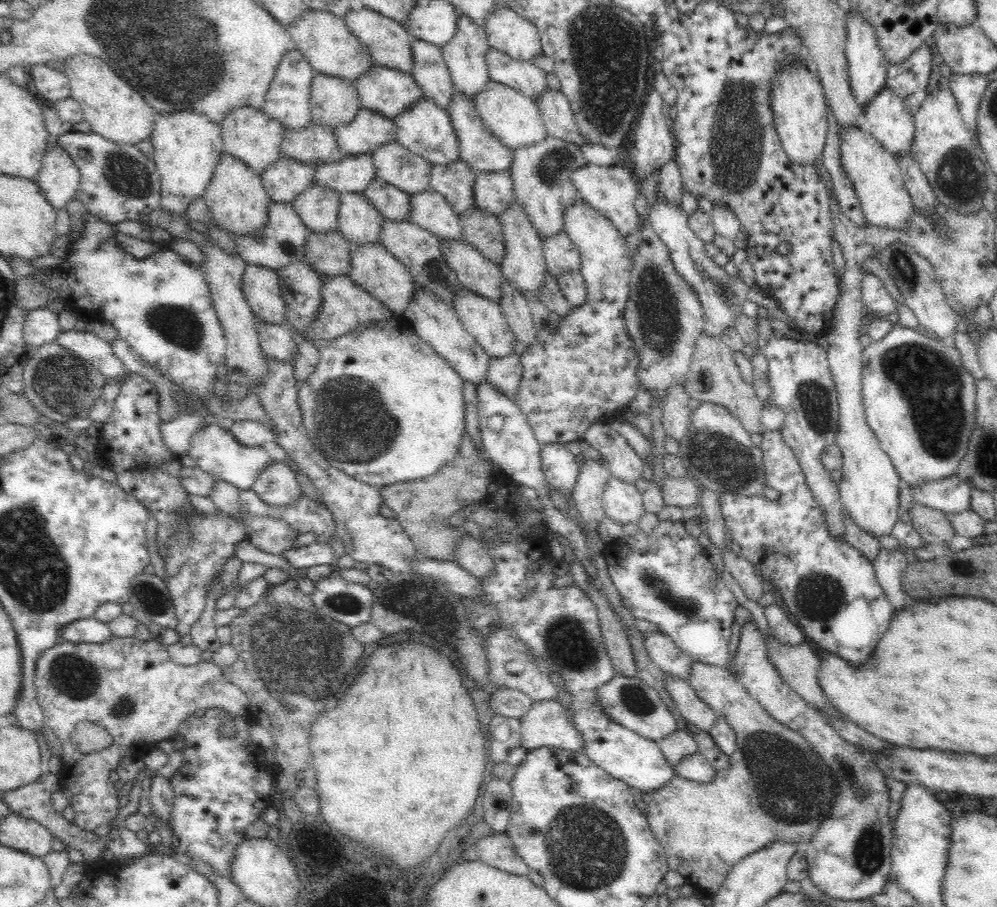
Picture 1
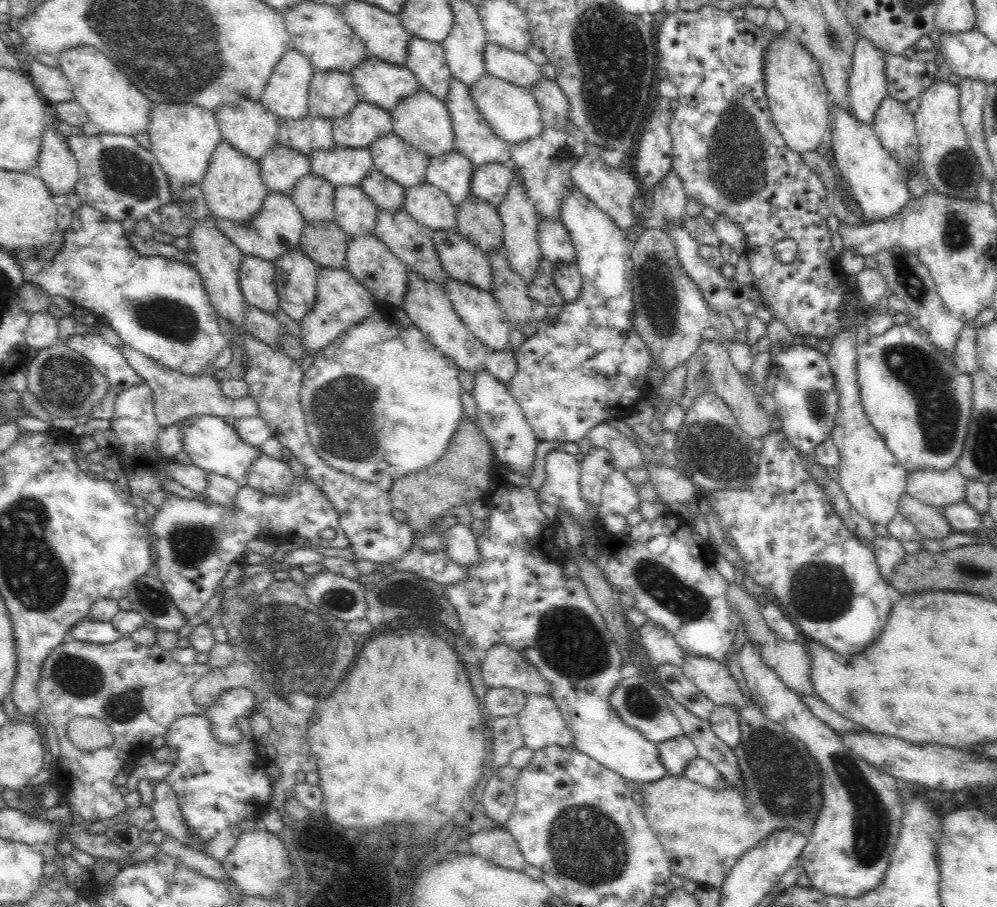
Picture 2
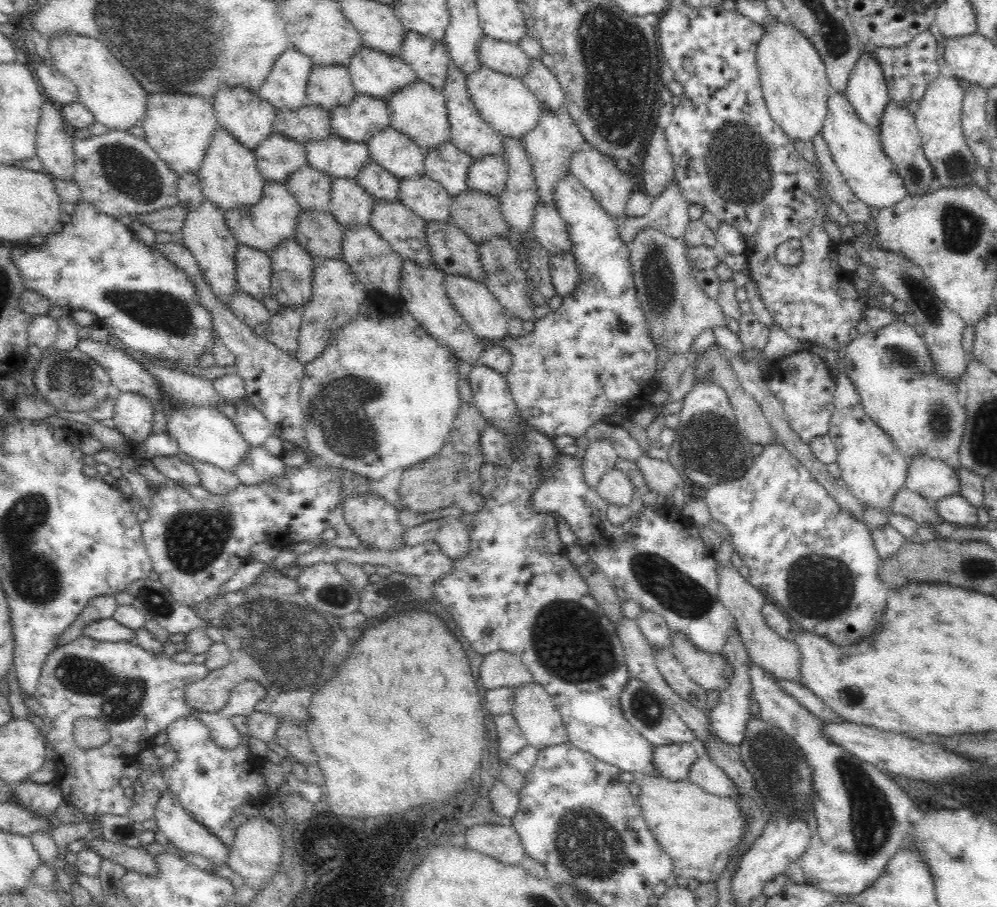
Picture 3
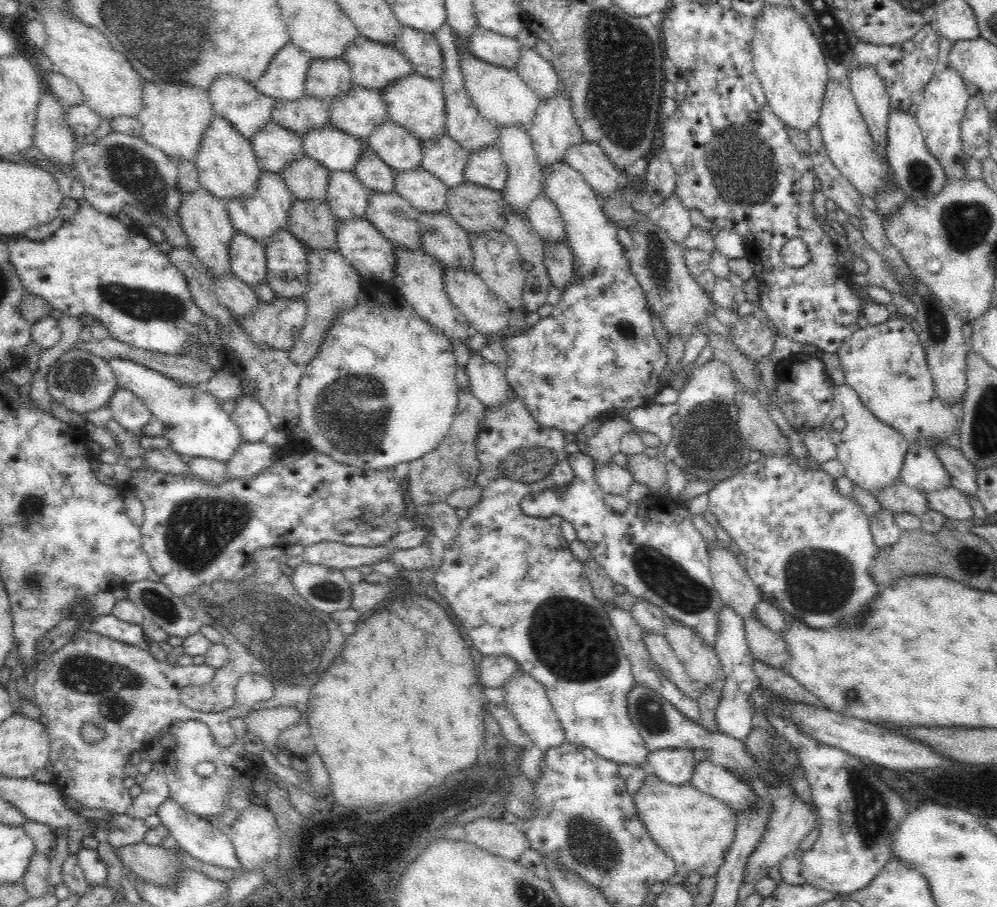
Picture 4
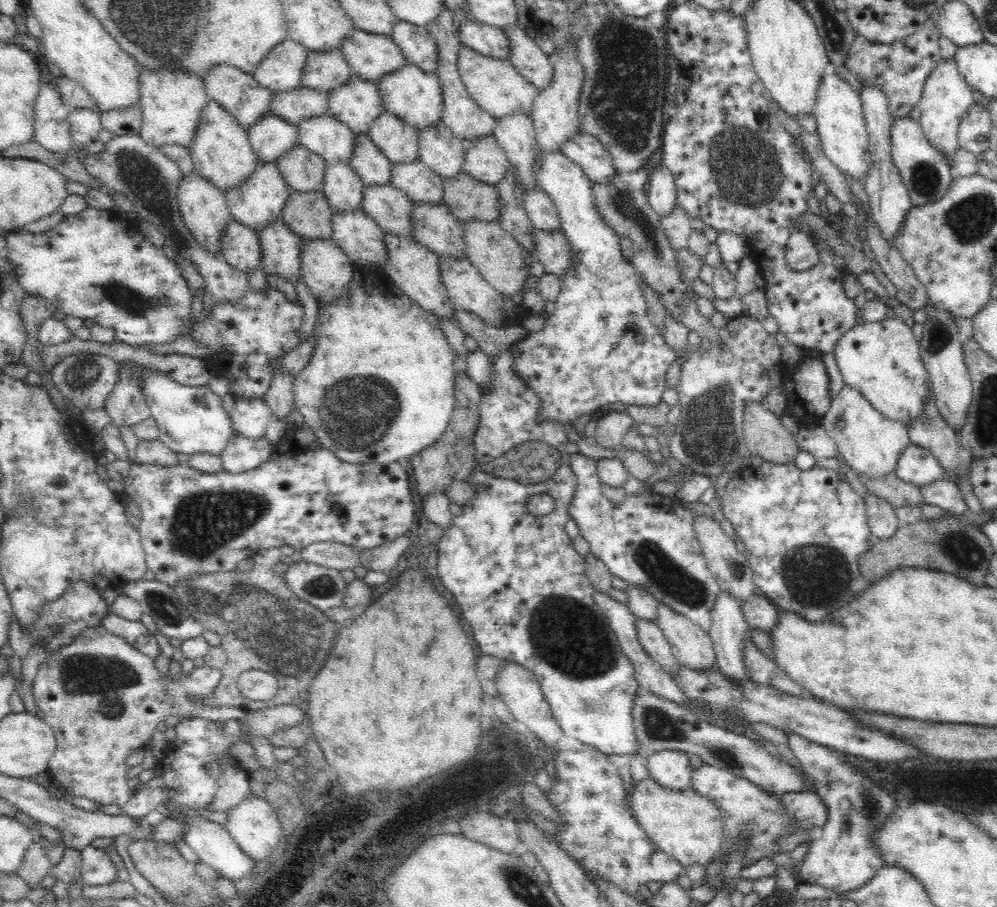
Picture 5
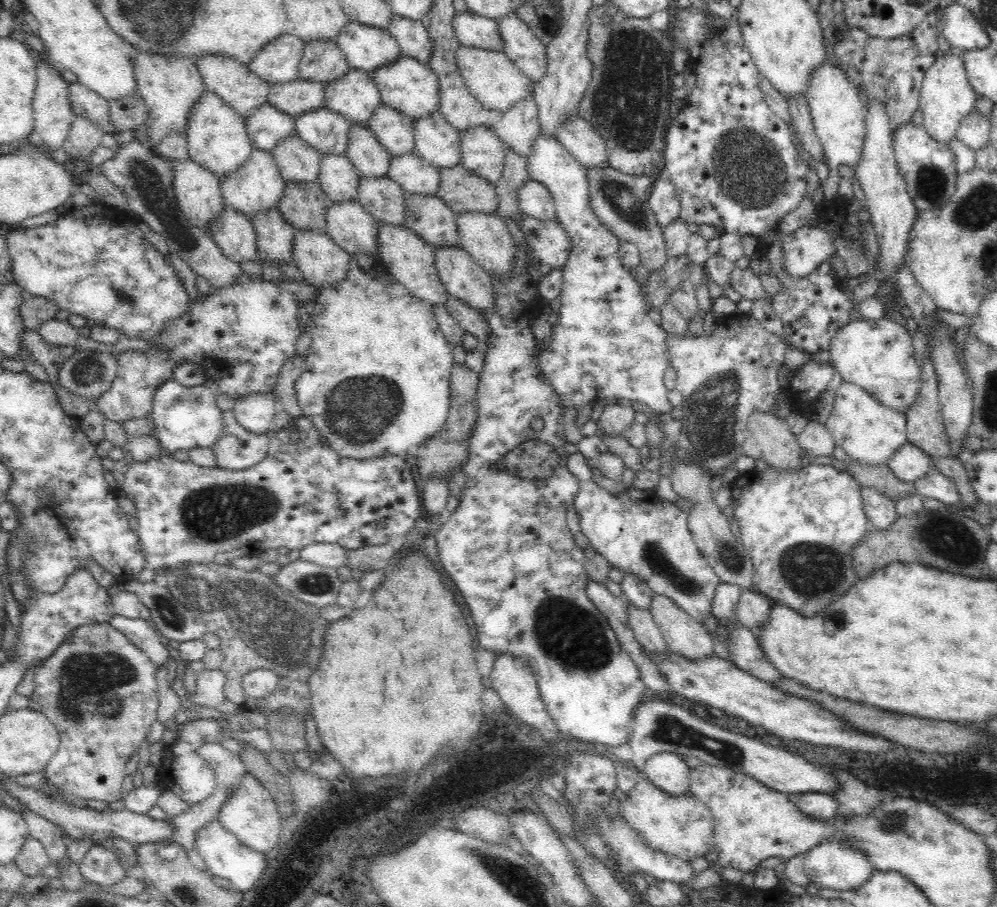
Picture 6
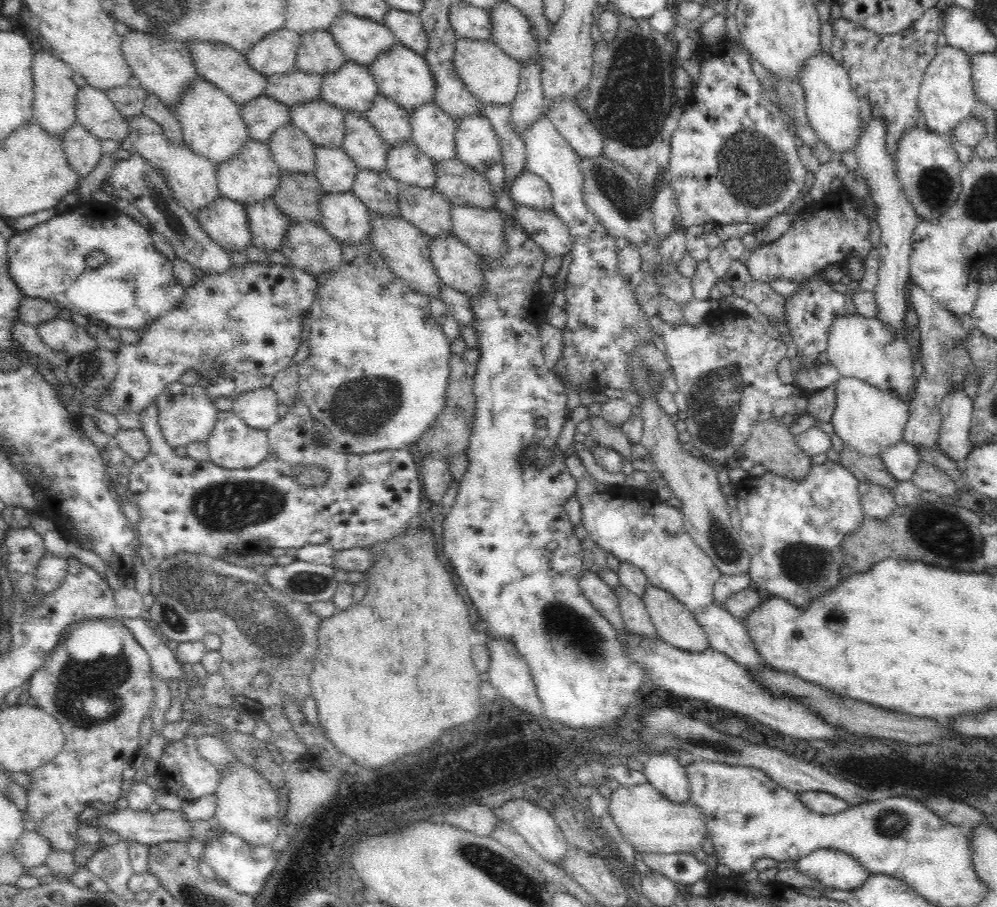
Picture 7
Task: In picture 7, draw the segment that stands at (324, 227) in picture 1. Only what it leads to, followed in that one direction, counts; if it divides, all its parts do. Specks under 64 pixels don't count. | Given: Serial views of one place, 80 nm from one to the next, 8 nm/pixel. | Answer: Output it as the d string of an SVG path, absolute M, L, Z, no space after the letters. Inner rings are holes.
M292 124L280 127L268 145L282 175L315 174L315 146L300 128Z

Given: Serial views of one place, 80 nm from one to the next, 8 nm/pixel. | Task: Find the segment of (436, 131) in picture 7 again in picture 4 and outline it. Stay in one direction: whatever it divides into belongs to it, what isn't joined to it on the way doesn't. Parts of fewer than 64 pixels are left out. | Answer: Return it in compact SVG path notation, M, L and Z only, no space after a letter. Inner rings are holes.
M447 133L421 143L421 153L421 168L436 176L448 189L465 182L464 170L471 154Z

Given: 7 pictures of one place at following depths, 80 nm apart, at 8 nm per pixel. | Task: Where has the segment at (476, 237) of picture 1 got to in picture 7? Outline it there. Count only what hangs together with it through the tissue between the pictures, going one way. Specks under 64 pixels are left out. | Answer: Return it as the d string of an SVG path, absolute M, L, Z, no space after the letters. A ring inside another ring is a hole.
M458 158L436 163L434 188L451 205L470 205L481 209L494 209L497 203L491 184L482 174L468 167Z

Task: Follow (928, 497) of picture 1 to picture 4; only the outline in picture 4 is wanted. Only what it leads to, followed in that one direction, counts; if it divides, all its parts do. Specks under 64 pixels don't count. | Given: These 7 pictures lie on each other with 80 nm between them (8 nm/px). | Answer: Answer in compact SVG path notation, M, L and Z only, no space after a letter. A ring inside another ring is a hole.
M911 444L902 465L901 480L906 485L930 494L952 486L951 476L932 448Z

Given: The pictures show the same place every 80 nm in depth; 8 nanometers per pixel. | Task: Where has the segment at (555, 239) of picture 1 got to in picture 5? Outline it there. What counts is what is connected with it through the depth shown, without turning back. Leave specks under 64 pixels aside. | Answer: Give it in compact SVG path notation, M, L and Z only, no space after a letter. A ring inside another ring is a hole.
M540 187L523 196L523 205L533 227L542 231L562 231L556 205Z

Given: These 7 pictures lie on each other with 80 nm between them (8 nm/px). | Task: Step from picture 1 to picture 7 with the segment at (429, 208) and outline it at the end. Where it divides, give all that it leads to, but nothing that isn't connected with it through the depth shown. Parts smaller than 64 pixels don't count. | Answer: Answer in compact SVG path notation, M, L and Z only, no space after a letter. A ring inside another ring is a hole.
M413 142L388 149L386 171L406 187L434 188L437 180L435 163Z

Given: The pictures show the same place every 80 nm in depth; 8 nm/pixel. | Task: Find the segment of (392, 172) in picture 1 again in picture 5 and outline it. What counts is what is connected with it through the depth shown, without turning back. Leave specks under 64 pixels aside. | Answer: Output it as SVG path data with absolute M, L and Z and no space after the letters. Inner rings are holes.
M384 111L367 132L372 143L388 157L393 166L412 164L419 159L419 133L416 128L406 124Z

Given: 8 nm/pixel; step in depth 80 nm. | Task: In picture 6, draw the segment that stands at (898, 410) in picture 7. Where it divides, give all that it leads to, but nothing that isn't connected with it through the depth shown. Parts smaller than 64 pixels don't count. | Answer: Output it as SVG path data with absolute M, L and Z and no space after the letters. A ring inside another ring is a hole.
M843 382L837 390L824 426L835 440L835 446L843 448L847 458L862 465L888 465L898 448L908 443L906 415L884 407L870 393L849 382Z

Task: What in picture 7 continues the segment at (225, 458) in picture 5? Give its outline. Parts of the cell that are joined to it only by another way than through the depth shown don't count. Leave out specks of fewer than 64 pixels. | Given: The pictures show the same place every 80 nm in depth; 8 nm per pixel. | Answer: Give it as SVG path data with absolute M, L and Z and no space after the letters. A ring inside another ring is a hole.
M219 410L217 412L215 427L211 430L211 435L208 437L206 444L209 448L209 460L222 468L252 468L268 456L267 430L256 430L248 427L232 410Z

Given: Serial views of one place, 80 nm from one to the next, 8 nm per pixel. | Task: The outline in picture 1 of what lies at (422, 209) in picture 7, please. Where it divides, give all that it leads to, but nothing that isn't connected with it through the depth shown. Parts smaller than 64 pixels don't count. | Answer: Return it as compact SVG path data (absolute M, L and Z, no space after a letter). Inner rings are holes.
M439 239L448 266L456 273L459 283L468 291L501 303L504 282L499 265L489 261L480 251L465 241Z

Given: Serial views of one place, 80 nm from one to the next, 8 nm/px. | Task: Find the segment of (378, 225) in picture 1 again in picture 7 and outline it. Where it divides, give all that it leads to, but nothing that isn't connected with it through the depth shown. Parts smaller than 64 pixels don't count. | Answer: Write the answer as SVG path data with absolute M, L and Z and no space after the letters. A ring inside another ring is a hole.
M315 147L315 176L324 193L352 192L357 167L343 147Z

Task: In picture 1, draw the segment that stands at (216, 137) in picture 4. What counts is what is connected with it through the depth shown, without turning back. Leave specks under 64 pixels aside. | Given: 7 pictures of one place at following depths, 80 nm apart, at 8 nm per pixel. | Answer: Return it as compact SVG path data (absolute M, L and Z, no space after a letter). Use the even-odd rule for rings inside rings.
M226 152L221 159L204 193L205 203L212 213L216 226L230 236L251 237L260 234L267 223L271 203L268 193L264 190L261 176L254 174L248 166Z

